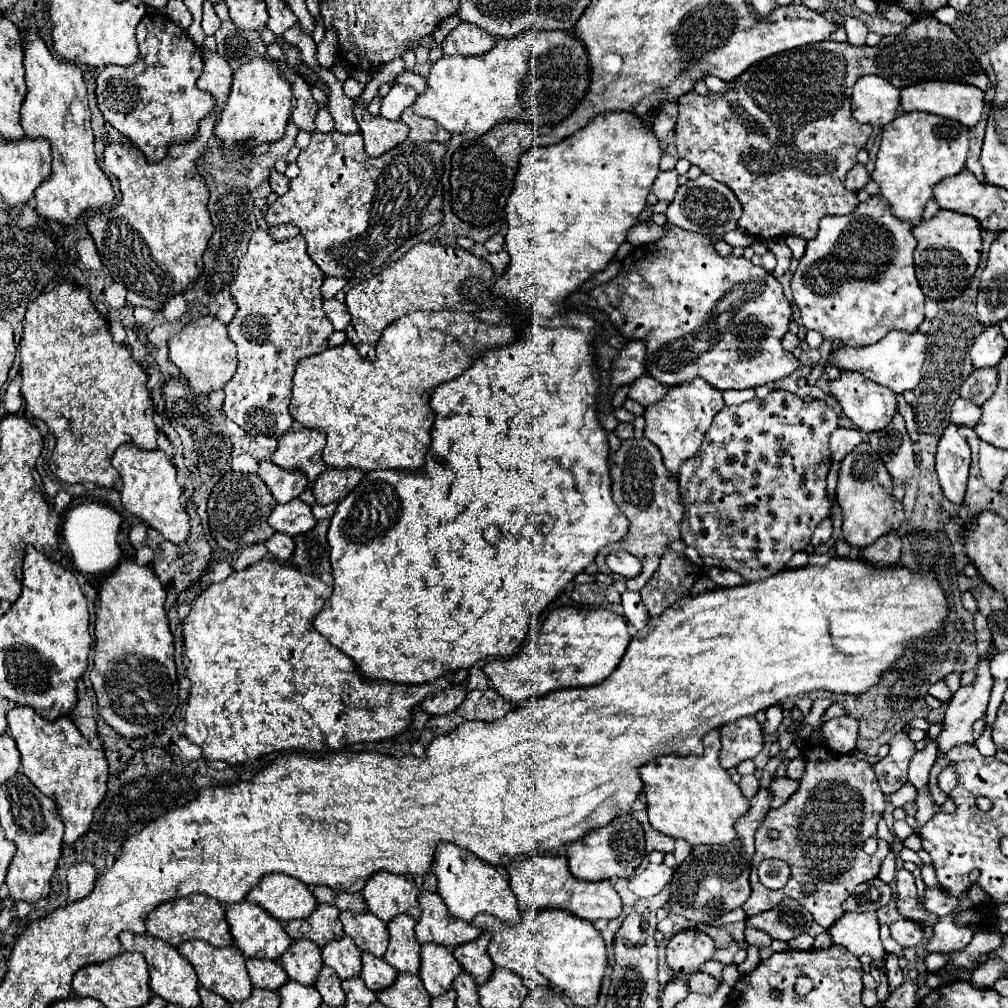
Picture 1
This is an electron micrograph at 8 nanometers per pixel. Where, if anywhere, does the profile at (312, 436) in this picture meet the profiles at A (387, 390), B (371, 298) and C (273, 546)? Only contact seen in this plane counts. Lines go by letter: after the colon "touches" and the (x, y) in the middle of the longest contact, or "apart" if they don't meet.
A: touches (325, 441)
B: apart
C: apart

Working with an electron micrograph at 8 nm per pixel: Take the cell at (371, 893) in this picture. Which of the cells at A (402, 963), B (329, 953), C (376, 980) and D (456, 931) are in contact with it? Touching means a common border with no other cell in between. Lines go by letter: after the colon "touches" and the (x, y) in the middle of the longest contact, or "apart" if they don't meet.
A: touches (400, 914)
B: apart
C: apart
D: touches (419, 906)

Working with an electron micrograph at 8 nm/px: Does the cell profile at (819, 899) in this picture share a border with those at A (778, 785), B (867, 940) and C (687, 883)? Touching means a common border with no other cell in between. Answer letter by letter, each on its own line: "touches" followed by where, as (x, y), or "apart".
A: touches (787, 799)
B: touches (836, 921)
C: touches (752, 857)

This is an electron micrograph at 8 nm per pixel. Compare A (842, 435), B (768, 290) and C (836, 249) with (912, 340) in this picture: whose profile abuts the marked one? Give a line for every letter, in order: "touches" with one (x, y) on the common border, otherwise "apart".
A: apart
B: apart
C: touches (881, 339)

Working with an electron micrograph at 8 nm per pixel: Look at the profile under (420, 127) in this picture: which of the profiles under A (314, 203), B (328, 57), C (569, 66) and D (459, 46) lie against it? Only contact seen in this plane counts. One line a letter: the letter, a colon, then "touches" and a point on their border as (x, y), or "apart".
A: touches (426, 142)
B: apart
C: touches (431, 119)
D: apart

